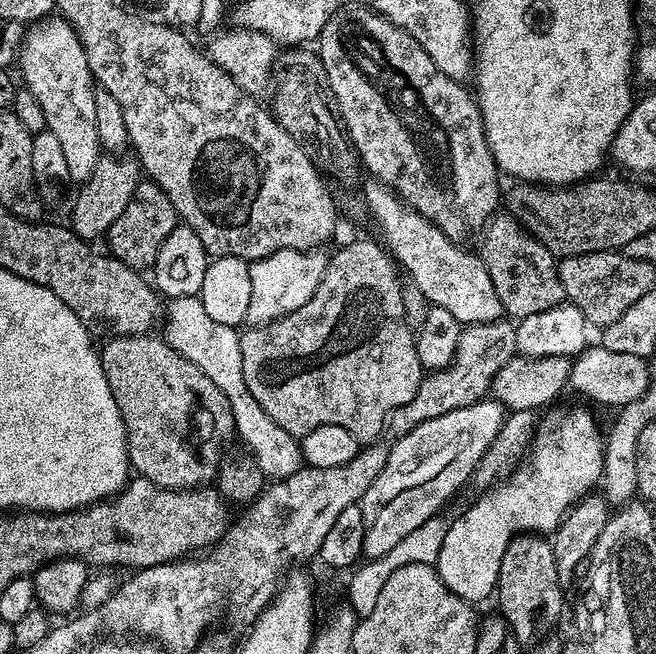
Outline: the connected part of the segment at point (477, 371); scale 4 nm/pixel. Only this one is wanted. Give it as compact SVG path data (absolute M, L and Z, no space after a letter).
M501 318L485 324L469 324L461 331L452 363L439 372L428 372L420 381L418 394L414 394L406 406L392 415L390 432L393 432L393 437L405 436L430 418L442 418L442 414L450 414L450 410L462 410L489 395L494 374L498 374L498 370L502 370L502 366L517 355L516 329L507 322L507 319Z

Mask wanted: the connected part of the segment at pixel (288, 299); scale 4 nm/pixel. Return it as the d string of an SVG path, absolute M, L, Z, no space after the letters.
M278 250L261 260L249 263L250 304L246 309L245 321L249 325L269 324L294 310L298 306L306 306L318 290L318 282L322 282L324 272L328 268L329 257L320 250L299 252L298 250Z

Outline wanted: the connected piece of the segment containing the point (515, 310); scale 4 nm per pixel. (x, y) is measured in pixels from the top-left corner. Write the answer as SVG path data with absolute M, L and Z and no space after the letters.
M507 214L493 216L484 229L478 259L488 271L490 282L494 282L494 290L509 317L516 316L515 319L521 321L530 314L542 314L544 310L565 303L558 260L546 246L523 231Z

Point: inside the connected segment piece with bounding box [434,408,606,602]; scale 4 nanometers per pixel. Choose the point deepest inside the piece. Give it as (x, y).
(566, 459)

